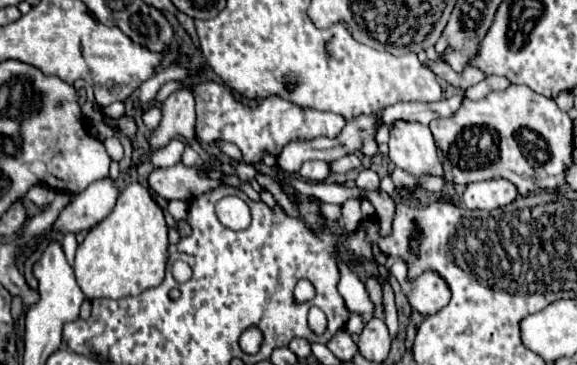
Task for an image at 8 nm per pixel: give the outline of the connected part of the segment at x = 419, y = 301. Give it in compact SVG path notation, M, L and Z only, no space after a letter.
M401 260L392 266L390 273L399 282L403 293L407 295L411 309L423 317L437 313L451 299L451 291L447 291L447 283L443 283L443 279L439 279L439 275L435 275L433 271L425 271L415 281L407 281L407 265Z

